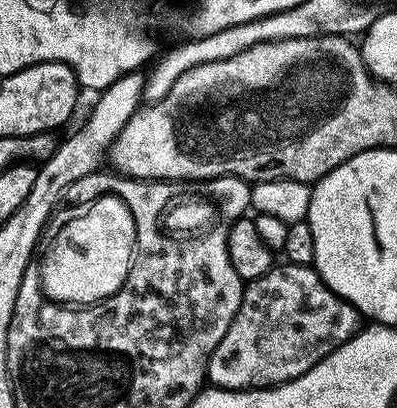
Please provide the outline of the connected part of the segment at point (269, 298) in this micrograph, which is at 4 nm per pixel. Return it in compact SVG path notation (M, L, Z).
M287 261L281 264L281 267L280 264L272 266L262 277L245 282L242 305L238 305L238 313L234 321L230 321L230 329L226 329L226 337L218 341L218 349L214 349L208 362L207 382L211 386L227 391L255 391L289 383L314 369L318 361L341 347L361 326L360 312L324 284L315 266L303 267Z

